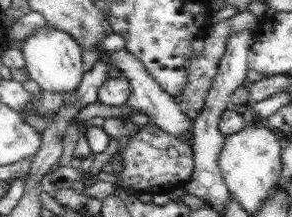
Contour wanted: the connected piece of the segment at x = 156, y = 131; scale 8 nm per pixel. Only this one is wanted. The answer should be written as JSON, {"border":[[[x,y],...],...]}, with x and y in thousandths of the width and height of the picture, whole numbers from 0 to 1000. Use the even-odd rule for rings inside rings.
{"border":[[[524,567],[479,576],[445,627],[435,673],[411,691],[418,779],[404,820],[466,885],[575,894],[654,820],[668,742],[658,664],[551,599]]]}

